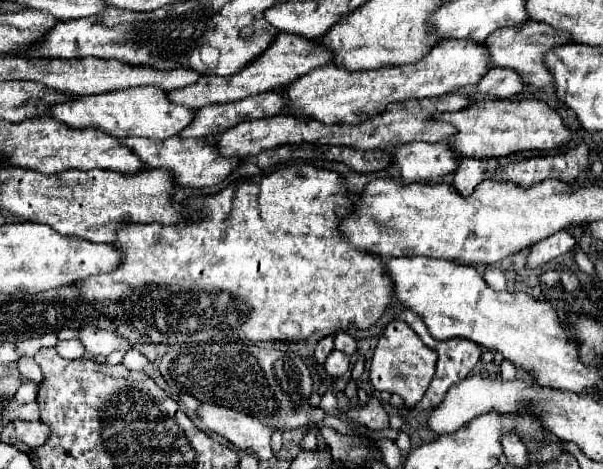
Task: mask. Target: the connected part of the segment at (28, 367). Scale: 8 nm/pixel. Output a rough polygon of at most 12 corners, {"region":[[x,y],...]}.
{"region":[[20,359],[18,371],[24,379],[40,387],[44,381],[34,359]]}

